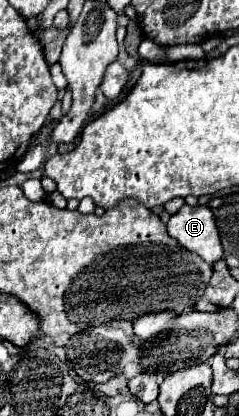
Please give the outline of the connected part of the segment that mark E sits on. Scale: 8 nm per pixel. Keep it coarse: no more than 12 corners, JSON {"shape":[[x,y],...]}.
{"shape":[[183,206],[167,222],[169,236],[205,262],[223,246],[209,206]]}

